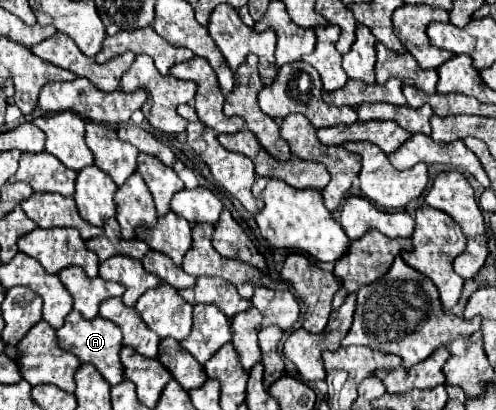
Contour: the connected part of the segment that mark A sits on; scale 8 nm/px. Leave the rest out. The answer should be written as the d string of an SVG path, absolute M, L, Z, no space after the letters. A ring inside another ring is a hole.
M70 311L64 325L56 331L58 333L58 343L62 349L78 355L82 363L94 363L96 369L102 373L102 377L110 383L116 385L124 379L122 371L124 365L120 361L120 349L122 349L122 331L116 323L106 321L104 317L94 317L94 319L84 319L78 311Z

